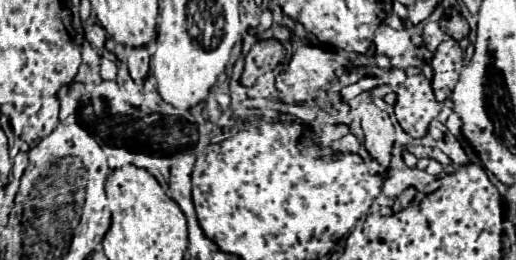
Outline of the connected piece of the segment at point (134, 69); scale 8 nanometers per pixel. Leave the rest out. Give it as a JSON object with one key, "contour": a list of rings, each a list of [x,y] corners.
{"contour":[[[131,48],[129,54],[127,54],[127,70],[131,74],[131,78],[135,80],[141,80],[149,74],[149,54],[147,54],[147,48]]]}

